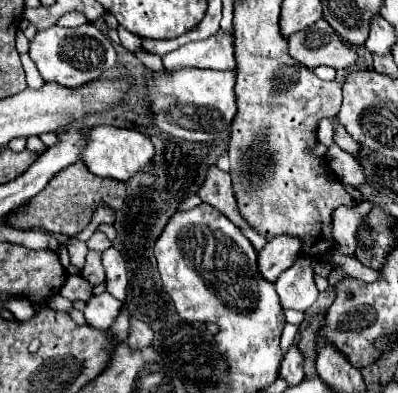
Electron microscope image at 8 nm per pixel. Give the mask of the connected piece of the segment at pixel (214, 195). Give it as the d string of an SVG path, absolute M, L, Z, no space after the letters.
M210 166L210 172L206 172L206 180L202 182L202 188L198 190L198 196L202 198L202 202L212 204L224 216L228 216L244 232L244 236L250 240L250 244L256 248L256 252L260 252L260 248L264 248L266 238L260 236L256 230L252 230L246 224L246 220L242 220L242 216L238 214L230 174L218 170L216 166Z

